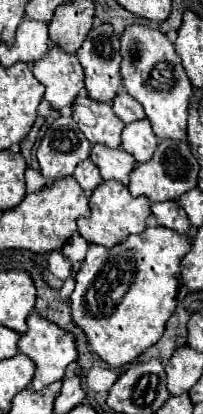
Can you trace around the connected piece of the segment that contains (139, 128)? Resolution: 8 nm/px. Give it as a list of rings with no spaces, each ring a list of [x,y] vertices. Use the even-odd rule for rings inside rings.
[[[148,119],[136,121],[136,125],[126,125],[122,133],[122,149],[130,153],[136,163],[146,163],[152,159],[158,147],[158,139],[148,125]]]

